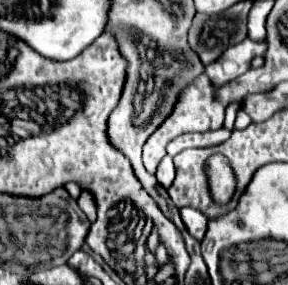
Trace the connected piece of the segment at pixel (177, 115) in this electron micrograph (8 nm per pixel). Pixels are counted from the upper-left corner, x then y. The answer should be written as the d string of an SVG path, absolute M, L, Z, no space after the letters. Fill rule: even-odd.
M201 75L189 89L185 89L179 97L179 103L175 105L171 117L149 137L149 141L145 143L145 149L143 149L143 163L147 165L147 171L149 173L155 173L159 161L167 155L165 147L169 141L173 141L177 135L181 133L205 133L205 131L215 131L223 125L223 115L225 113L213 113L213 115L221 115L221 117L215 117L215 121L211 121L209 117L209 109L205 109L205 105L229 105L233 99L233 83L235 81L229 81L227 85L221 85L215 89L215 85L209 81L207 75Z

